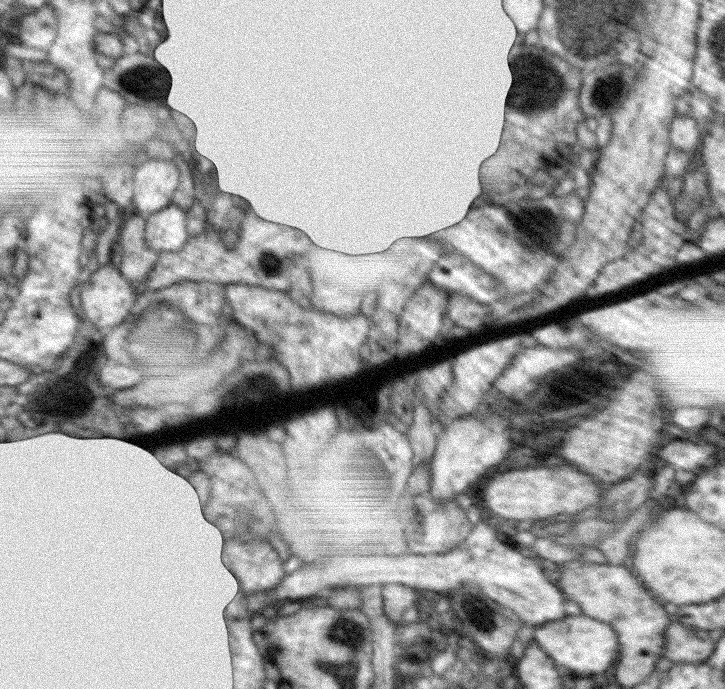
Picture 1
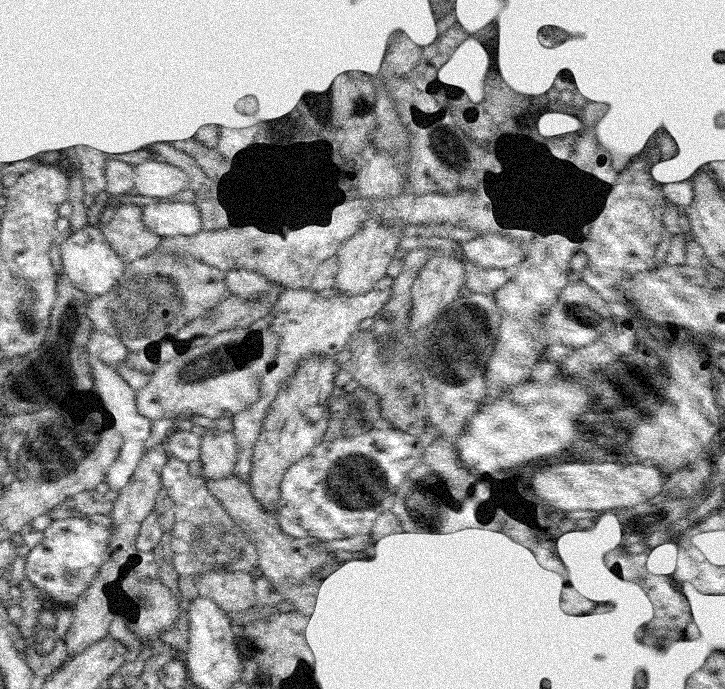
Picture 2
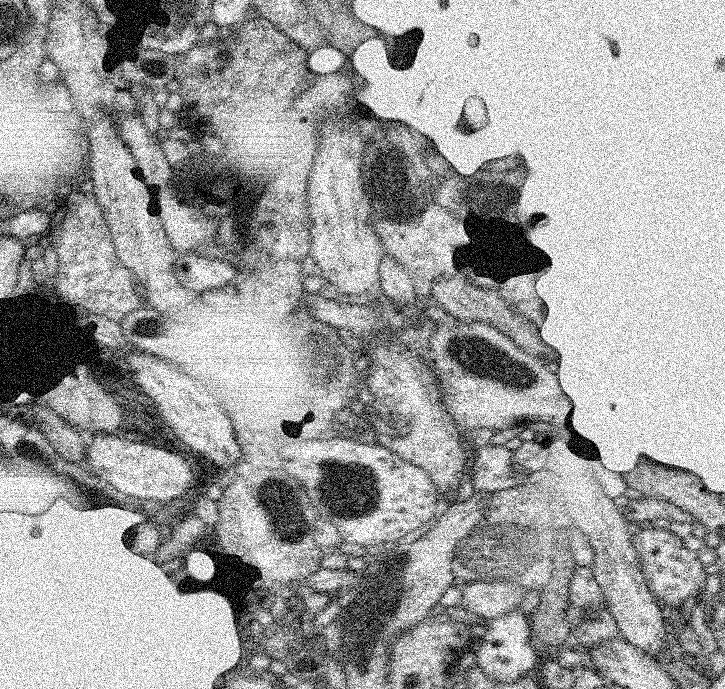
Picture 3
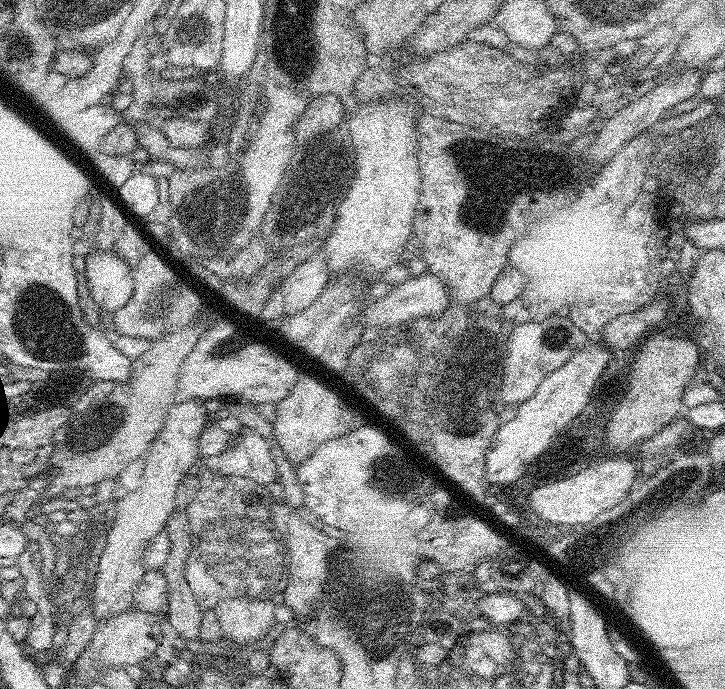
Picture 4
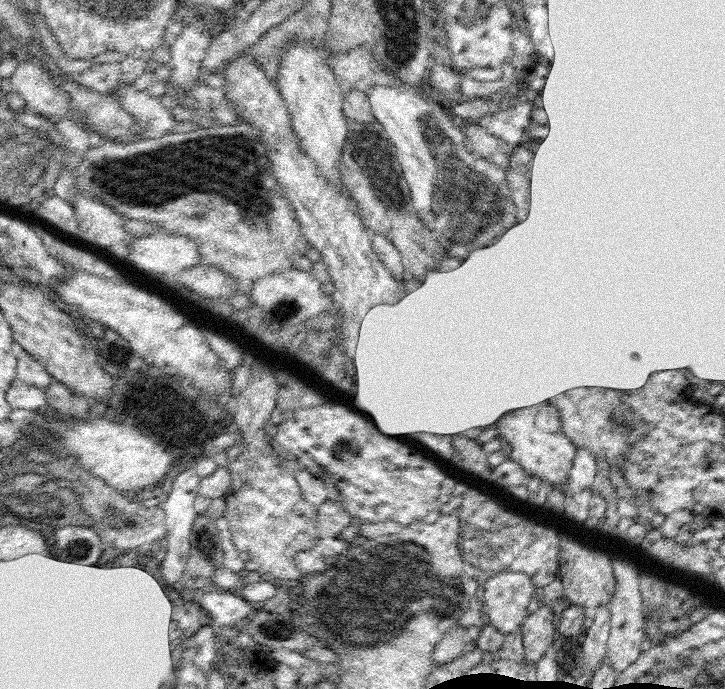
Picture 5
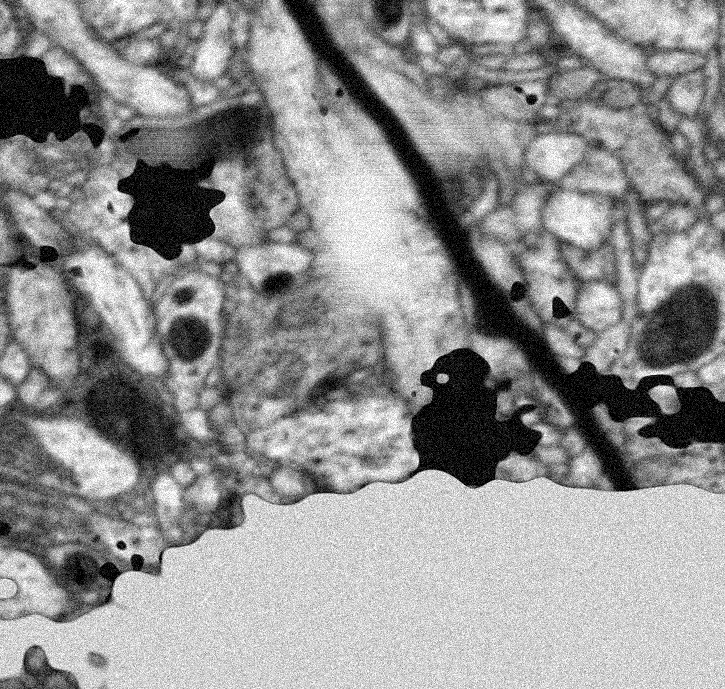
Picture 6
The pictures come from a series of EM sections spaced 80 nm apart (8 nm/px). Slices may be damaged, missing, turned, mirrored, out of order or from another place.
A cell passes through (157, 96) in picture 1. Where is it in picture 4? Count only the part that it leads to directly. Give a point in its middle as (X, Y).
(151, 102)

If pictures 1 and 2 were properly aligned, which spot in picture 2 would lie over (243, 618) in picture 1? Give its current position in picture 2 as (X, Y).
(221, 631)

